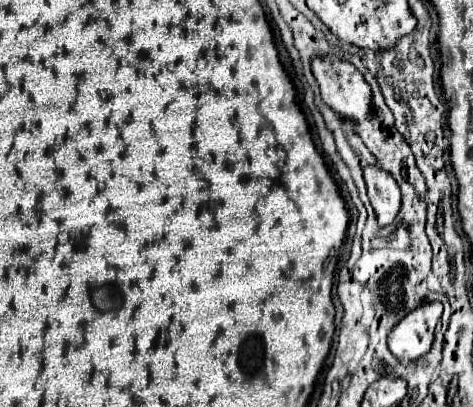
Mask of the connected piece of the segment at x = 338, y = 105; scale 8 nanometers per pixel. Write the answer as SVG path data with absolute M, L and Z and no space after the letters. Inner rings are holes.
M315 56L311 60L311 70L315 80L319 82L321 88L321 98L323 102L335 110L343 120L363 120L367 114L371 114L371 90L369 84L365 82L363 74L347 60L337 58L337 56Z

